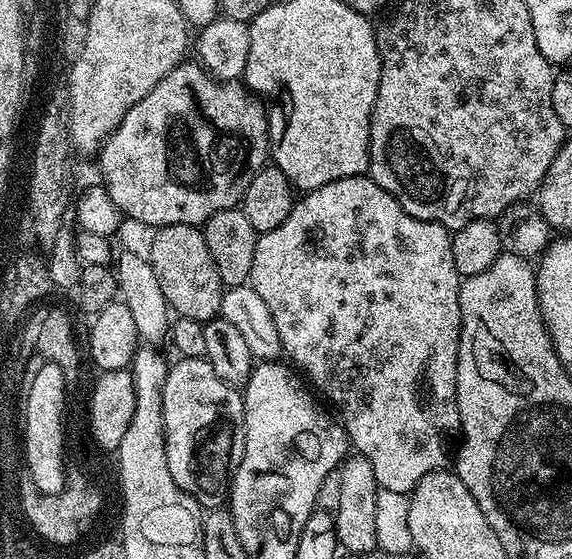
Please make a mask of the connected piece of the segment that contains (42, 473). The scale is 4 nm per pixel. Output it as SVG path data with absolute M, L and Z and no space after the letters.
M44 361L39 364L41 367L35 368L33 375L33 384L31 386L30 401L25 409L25 421L23 423L23 450L27 462L30 477L33 483L43 495L53 495L62 493L66 482L66 468L64 469L64 449L66 442L64 438L64 425L62 420L65 417L65 391L64 391L64 374L58 365Z

